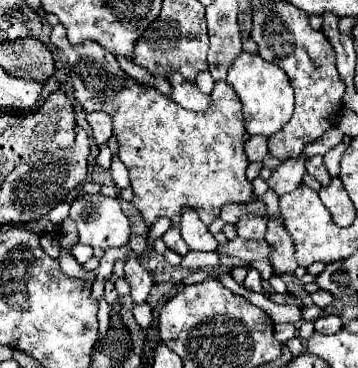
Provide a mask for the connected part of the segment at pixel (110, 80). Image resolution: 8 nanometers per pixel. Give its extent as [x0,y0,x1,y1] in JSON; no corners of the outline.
[51,24,253,226]

